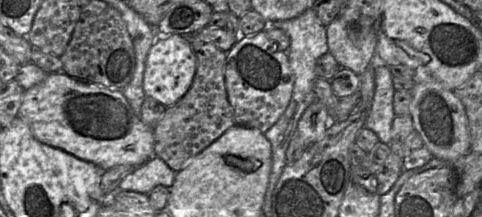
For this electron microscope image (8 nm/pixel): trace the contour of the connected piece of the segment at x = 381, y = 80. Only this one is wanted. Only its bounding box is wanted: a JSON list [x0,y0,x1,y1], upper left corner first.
[365,66,395,144]

